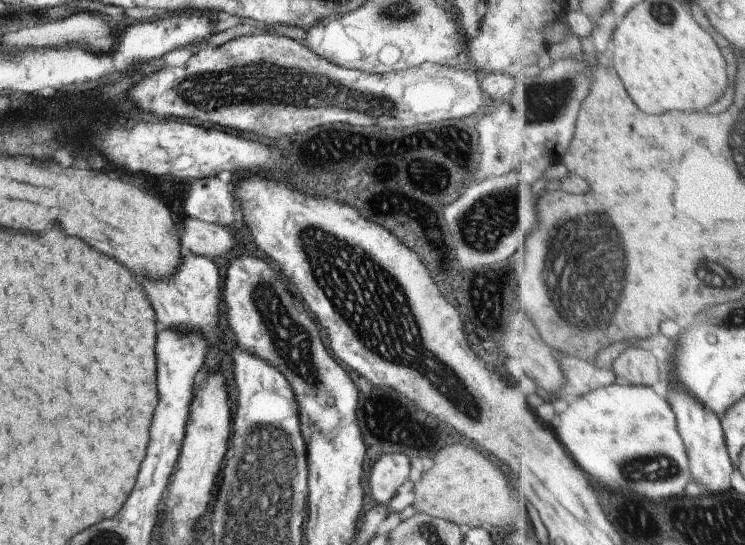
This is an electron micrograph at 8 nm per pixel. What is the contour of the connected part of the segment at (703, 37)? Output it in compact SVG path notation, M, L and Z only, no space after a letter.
M647 4L635 5L614 30L610 55L614 68L625 80L629 94L649 114L671 110L701 112L721 100L729 86L727 60L717 42L697 26L696 18L683 18L671 26L657 22Z

